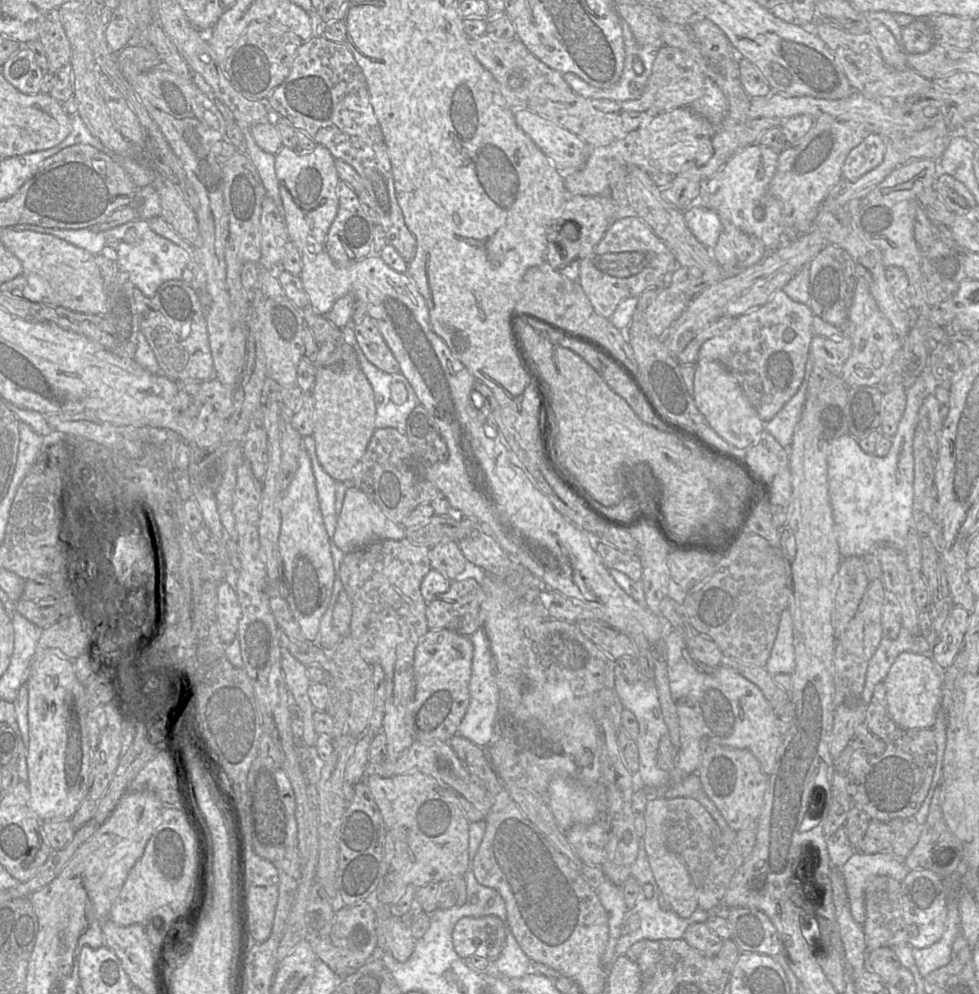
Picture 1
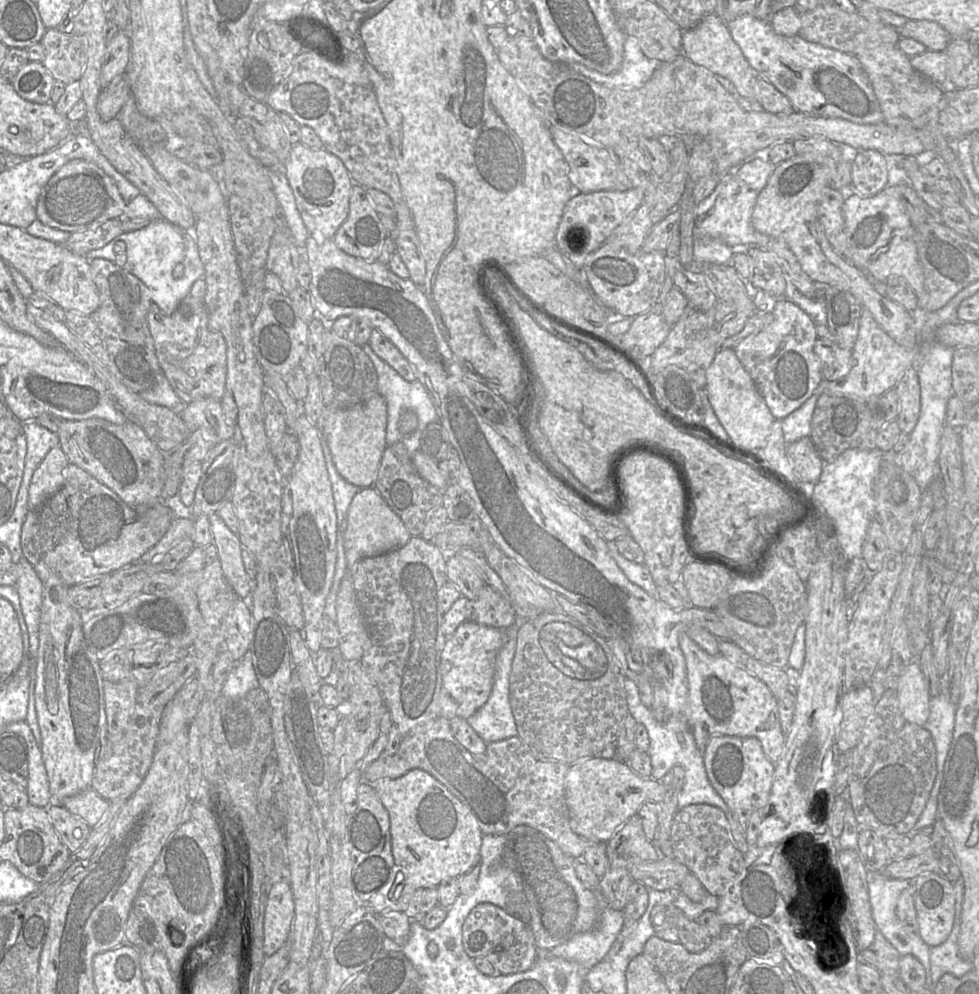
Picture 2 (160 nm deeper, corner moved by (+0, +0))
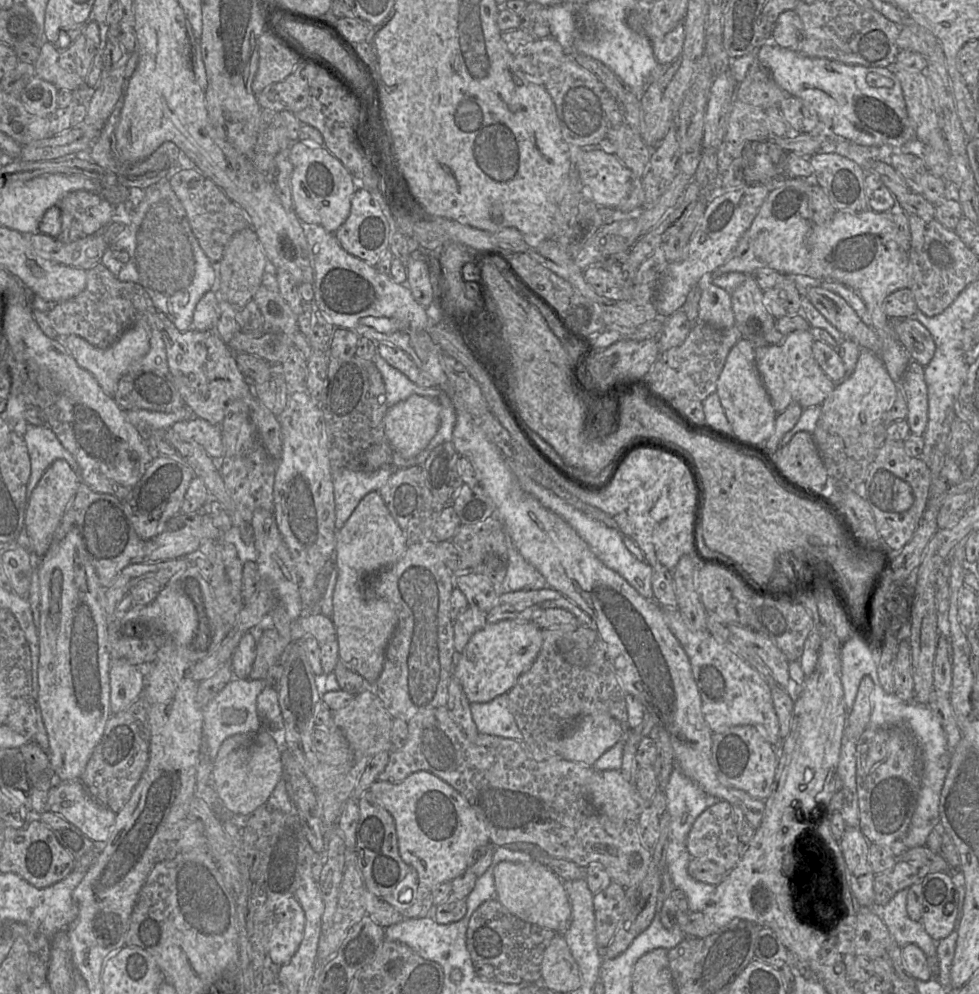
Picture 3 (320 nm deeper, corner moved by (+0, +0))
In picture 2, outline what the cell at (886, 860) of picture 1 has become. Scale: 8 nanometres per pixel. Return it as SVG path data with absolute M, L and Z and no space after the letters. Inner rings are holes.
M868 872L867 883L872 917L877 930L879 930L888 942L899 952L901 956L911 954L915 956L925 969L926 978L931 977L930 970L930 946L928 946L917 932L908 931L896 916L896 905L901 892L906 889L913 880L893 879L881 872Z

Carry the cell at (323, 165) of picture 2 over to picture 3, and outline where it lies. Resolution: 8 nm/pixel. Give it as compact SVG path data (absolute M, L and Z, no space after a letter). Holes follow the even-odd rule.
M299 139L291 144L289 158L293 164L291 188L295 213L302 222L319 224L328 232L335 233L350 214L351 200L356 191L352 174L325 146L314 146Z

